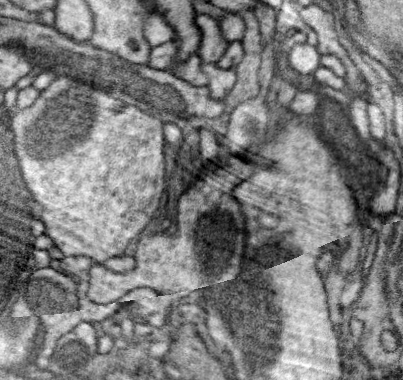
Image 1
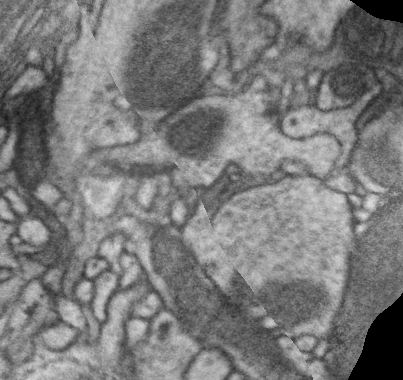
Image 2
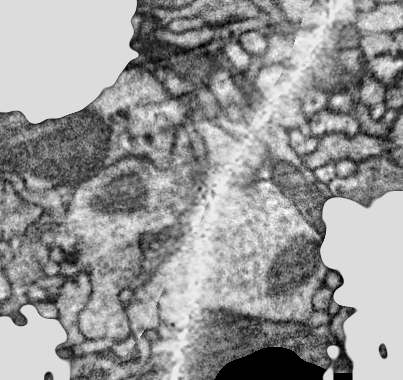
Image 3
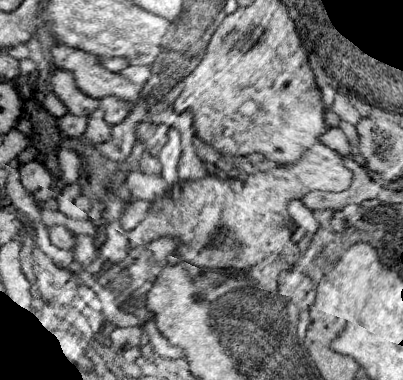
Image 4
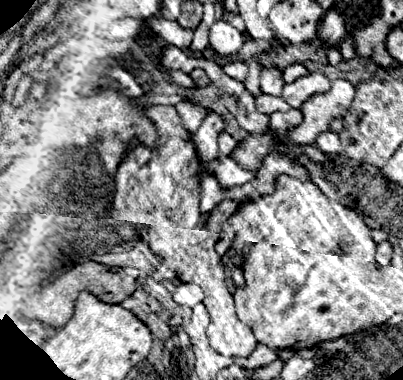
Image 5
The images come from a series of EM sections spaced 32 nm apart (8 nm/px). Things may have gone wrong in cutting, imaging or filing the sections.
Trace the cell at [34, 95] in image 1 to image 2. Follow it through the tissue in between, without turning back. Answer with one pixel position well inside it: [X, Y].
[303, 342]

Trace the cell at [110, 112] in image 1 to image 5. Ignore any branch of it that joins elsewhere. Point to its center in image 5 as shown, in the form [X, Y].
[335, 270]

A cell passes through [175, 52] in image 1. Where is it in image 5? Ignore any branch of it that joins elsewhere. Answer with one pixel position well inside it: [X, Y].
[326, 141]

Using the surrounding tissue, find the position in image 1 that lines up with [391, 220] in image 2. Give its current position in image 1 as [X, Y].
[15, 248]

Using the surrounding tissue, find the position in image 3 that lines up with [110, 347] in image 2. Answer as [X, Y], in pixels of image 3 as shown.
[374, 148]

